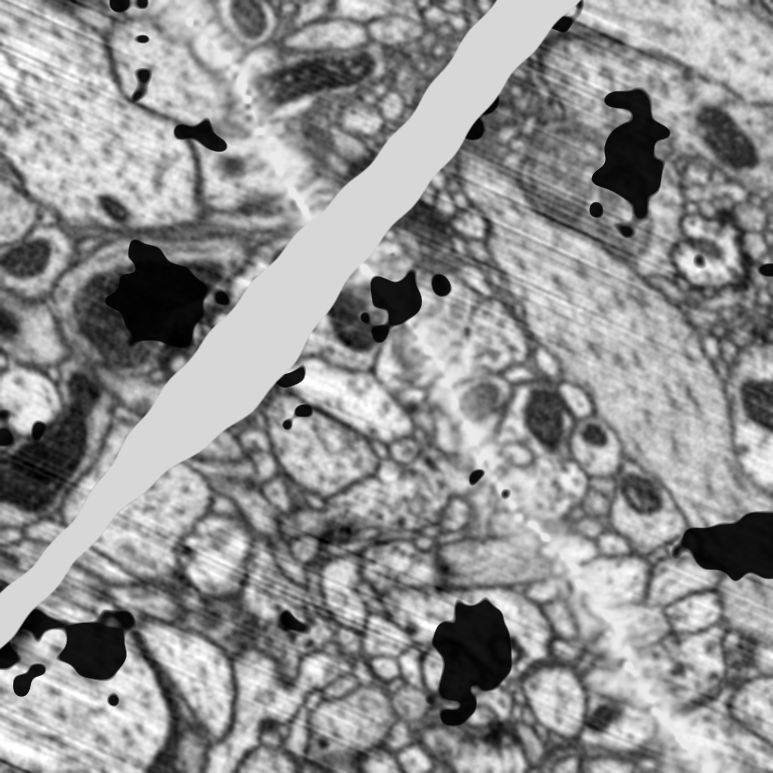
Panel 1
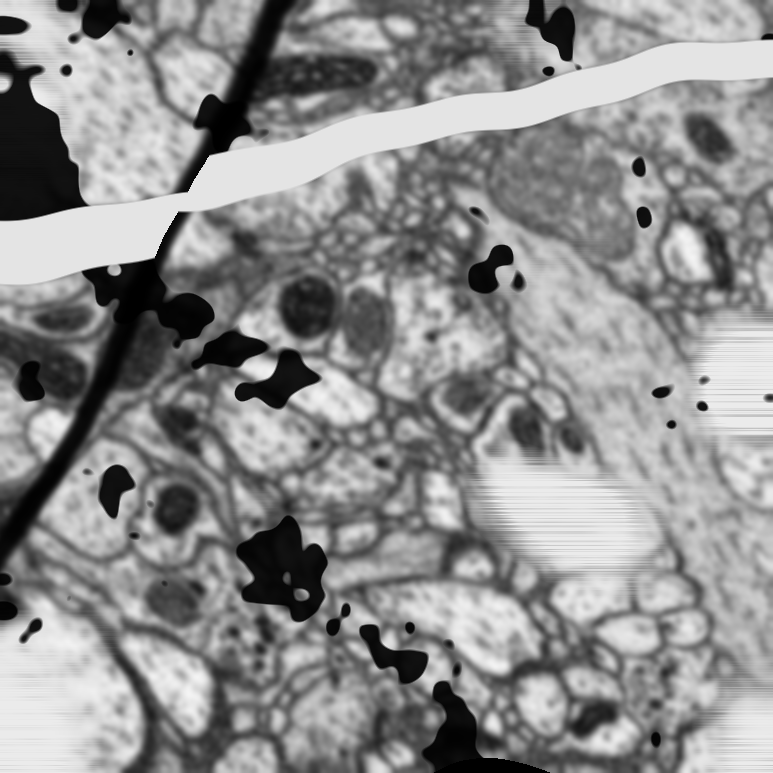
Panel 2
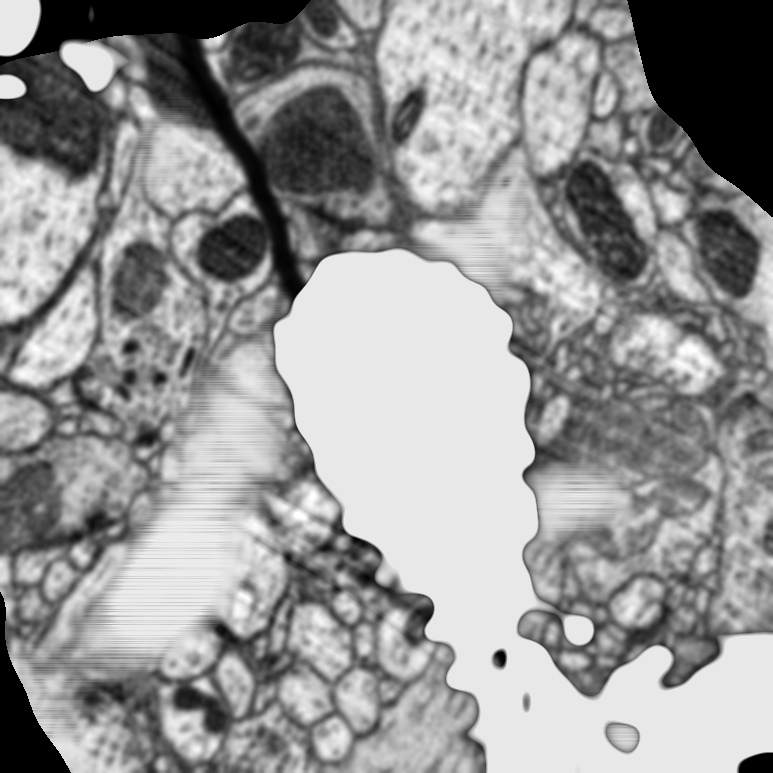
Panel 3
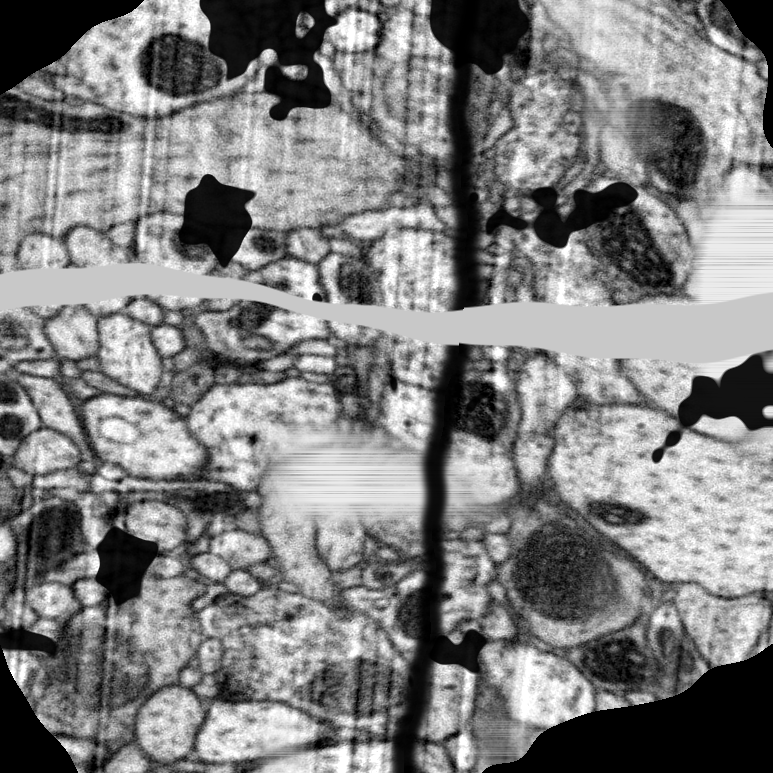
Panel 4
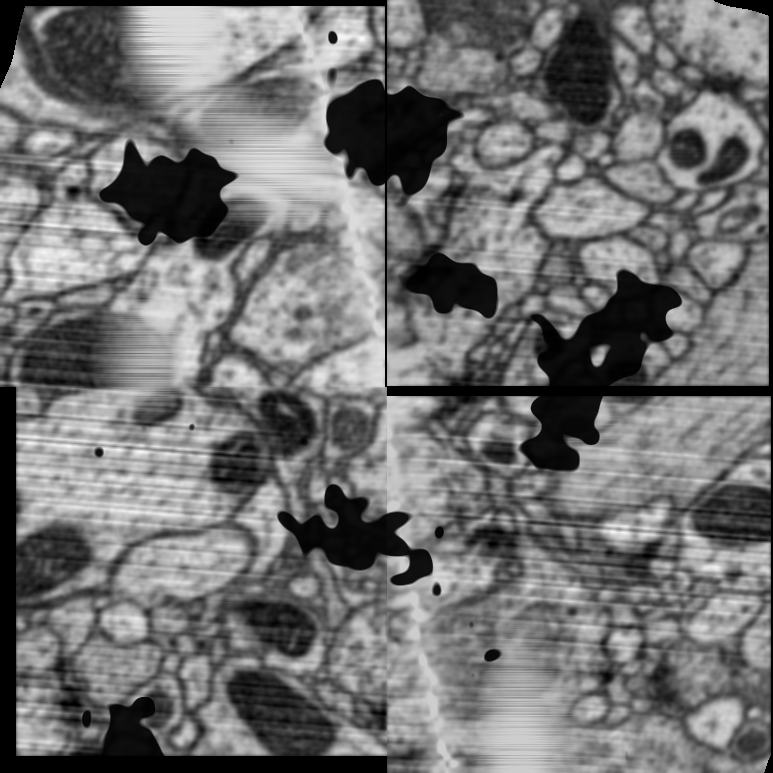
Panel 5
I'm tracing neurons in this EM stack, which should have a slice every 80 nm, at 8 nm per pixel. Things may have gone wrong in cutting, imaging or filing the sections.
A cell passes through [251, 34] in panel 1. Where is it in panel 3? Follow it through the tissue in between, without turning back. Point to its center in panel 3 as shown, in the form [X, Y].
[662, 129]

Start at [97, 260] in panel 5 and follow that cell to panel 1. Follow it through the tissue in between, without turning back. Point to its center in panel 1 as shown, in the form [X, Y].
[28, 399]

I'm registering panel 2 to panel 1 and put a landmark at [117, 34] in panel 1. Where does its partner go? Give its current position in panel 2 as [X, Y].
[148, 40]

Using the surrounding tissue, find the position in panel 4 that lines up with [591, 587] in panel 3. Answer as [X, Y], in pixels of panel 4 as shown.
[345, 79]

